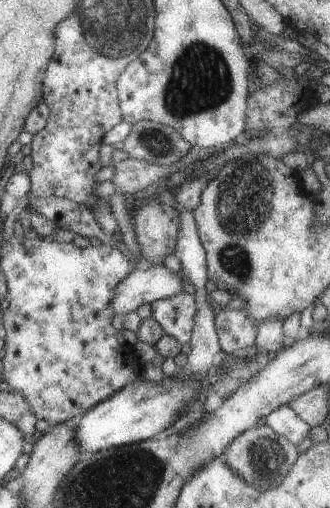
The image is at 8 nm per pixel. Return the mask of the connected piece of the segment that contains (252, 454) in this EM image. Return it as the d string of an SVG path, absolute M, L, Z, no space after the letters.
M255 425L236 436L226 447L222 458L247 484L266 490L284 481L299 455L297 446L278 435L270 426Z

